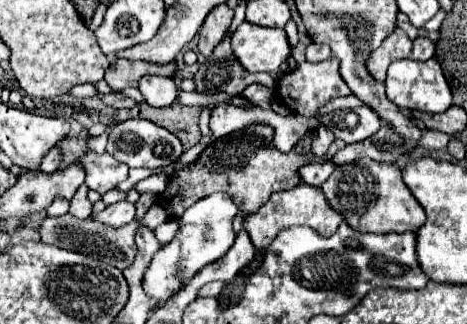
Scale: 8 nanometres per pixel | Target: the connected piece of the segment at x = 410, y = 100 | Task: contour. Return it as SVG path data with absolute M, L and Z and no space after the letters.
M401 59L393 61L387 71L385 79L385 89L387 97L391 103L395 103L399 109L417 109L417 111L429 111L429 113L443 113L449 109L451 101L451 89L445 81L445 75L441 71L441 65L437 59L427 59L427 61L411 61L411 59Z

